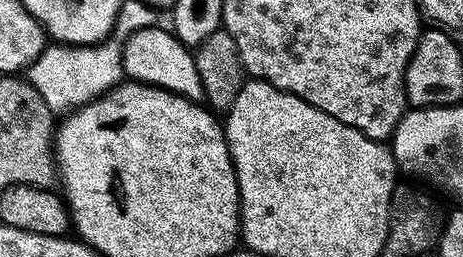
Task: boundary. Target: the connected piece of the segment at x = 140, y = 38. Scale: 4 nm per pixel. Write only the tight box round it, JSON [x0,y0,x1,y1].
[122,24,204,101]

